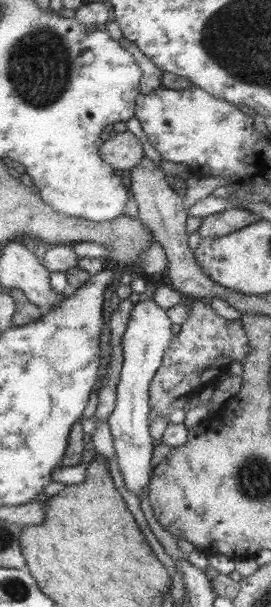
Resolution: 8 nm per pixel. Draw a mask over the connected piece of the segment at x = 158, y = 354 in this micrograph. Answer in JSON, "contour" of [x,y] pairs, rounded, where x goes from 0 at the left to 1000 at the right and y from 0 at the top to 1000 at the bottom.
{"contour":[[[561,489],[506,498],[483,512],[472,542],[458,549],[458,601],[432,641],[432,666],[402,695],[413,702],[428,743],[439,753],[443,776],[458,783],[465,806],[506,822],[531,804],[550,806],[572,773],[561,773],[568,753],[568,722],[557,715],[557,628],[601,600],[613,577],[627,572],[635,532],[616,509],[590,506]]]}

